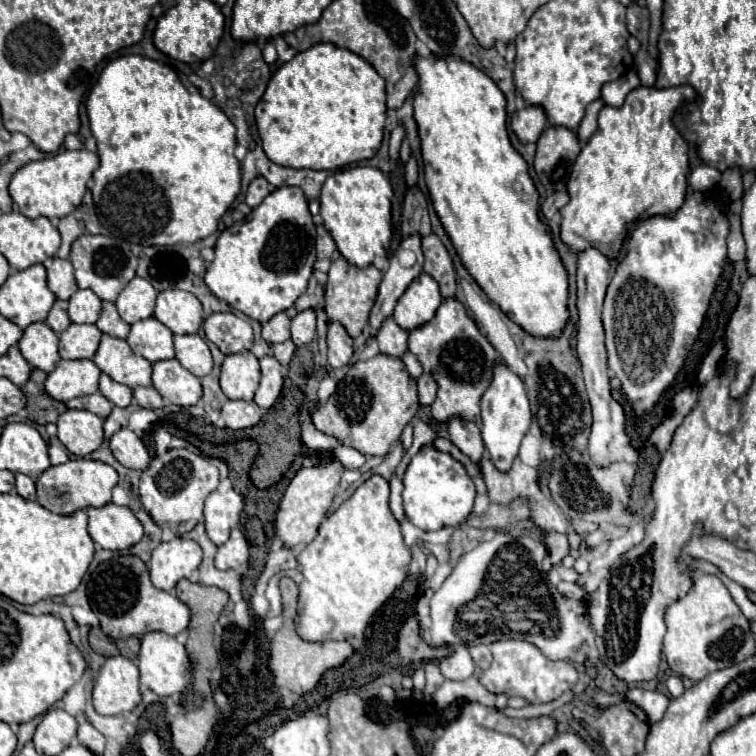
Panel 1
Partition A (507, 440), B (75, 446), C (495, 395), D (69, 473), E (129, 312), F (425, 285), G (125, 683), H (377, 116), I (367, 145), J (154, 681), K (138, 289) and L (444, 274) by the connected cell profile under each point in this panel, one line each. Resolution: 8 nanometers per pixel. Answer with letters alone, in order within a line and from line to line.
A C
B
D
E K
F
G
H I
J
L

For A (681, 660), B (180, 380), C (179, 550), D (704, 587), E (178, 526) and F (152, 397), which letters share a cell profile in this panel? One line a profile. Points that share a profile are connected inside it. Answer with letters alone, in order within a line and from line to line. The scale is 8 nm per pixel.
A D
B
C
E
F

